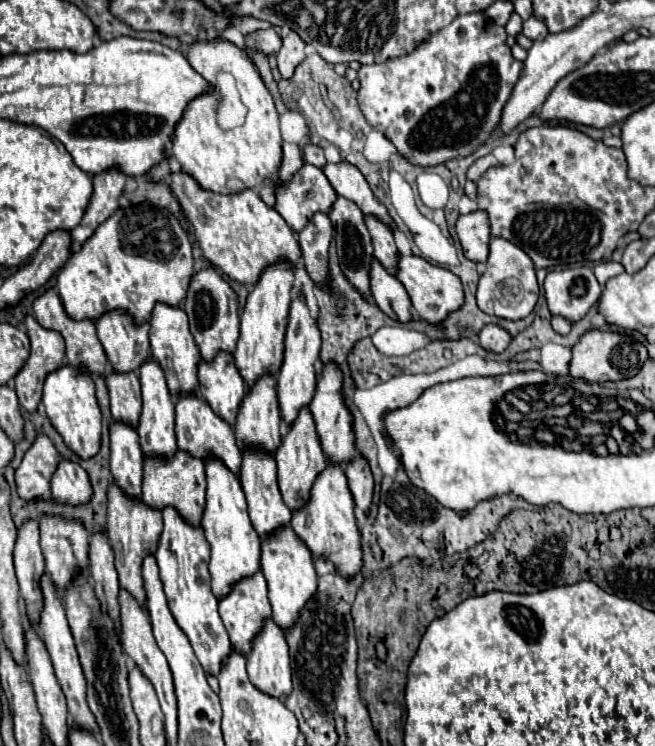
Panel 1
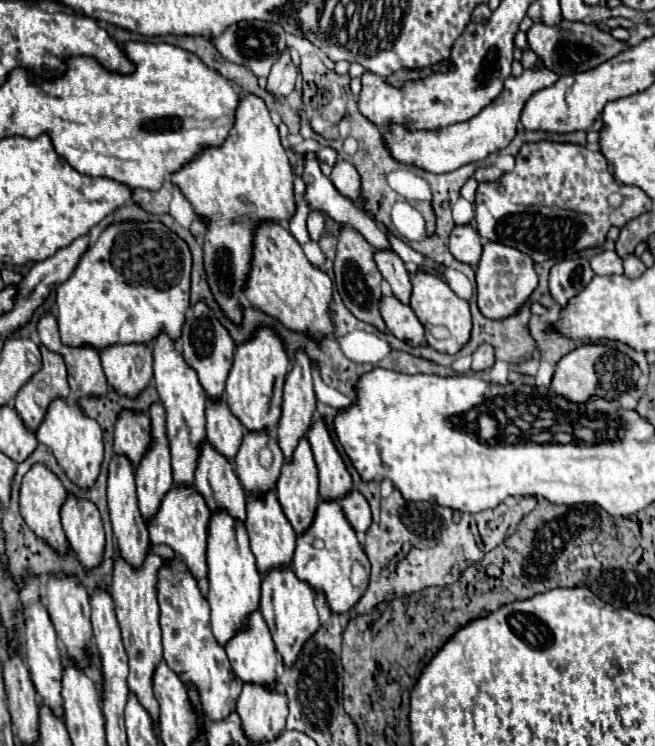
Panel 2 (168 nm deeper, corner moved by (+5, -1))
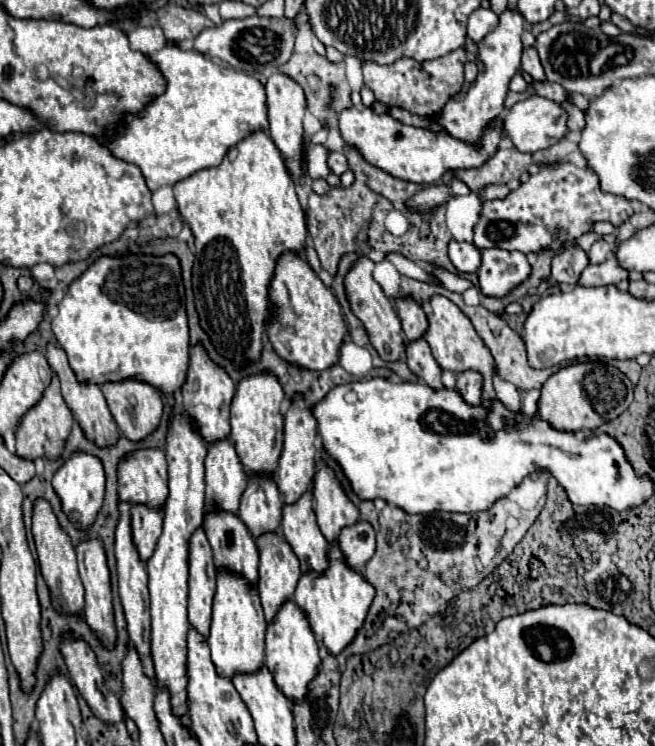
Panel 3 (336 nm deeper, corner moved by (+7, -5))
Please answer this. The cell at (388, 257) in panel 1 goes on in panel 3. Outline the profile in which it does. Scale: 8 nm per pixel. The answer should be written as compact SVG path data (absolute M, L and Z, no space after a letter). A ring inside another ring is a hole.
M398 298L396 300L398 316L402 320L402 330L406 334L406 340L414 342L424 336L424 330L428 330L428 318L418 302L412 298Z

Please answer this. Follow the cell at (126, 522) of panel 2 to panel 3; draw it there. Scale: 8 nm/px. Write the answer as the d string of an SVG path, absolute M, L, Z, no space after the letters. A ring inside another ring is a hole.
M120 502L120 522L116 528L116 560L118 560L118 592L120 592L120 600L124 606L124 614L126 614L126 622L128 622L128 632L130 632L130 640L136 648L136 652L140 654L140 658L144 658L144 674L148 674L148 678L152 678L156 682L154 676L154 664L152 664L152 656L150 656L150 610L148 610L148 572L144 570L144 562L138 558L134 542L132 542L132 534L130 534L130 504Z

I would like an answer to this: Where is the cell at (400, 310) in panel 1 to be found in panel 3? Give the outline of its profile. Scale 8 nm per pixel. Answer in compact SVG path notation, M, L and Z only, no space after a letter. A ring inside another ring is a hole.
M420 338L416 342L408 342L406 364L424 384L432 386L434 390L442 390L444 388L444 384L442 384L442 368L434 360L426 340Z

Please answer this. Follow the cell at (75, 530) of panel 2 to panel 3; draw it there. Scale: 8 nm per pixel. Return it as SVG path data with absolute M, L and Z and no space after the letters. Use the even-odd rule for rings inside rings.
M98 538L84 540L76 548L76 556L78 556L80 578L82 578L82 584L86 588L86 606L84 606L86 622L94 630L98 640L108 650L112 650L116 646L116 626L114 626L114 610L112 610L112 594L110 594L110 572L108 572L108 566L106 566L106 556L104 556L102 542Z

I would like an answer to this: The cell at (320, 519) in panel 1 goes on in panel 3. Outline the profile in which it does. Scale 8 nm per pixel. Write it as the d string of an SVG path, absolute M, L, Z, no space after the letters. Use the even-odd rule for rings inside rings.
M332 544L328 558L330 558L330 566L324 574L314 574L314 572L302 574L302 578L296 586L294 602L306 614L310 630L322 638L322 644L326 646L326 650L330 654L340 654L346 646L352 644L356 632L364 624L364 618L368 614L368 608L370 608L376 592L364 580L364 576L360 576L350 566L346 566L346 562L342 560L342 554L338 550L338 544Z

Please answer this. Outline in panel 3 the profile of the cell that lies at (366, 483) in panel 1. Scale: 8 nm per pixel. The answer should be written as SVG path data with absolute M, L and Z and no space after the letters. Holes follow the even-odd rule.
M358 520L354 526L346 526L338 538L340 552L344 554L344 562L354 570L360 570L376 552L376 536L368 522Z

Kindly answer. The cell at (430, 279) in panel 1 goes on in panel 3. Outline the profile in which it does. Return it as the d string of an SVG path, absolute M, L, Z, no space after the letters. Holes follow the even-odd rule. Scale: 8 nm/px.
M436 294L436 296L432 296L430 306L432 306L432 316L428 318L430 328L428 328L424 338L430 344L432 356L436 358L436 362L440 364L442 370L452 370L452 372L476 370L476 372L480 372L484 378L484 382L482 382L482 404L484 404L484 408L492 408L492 402L496 400L496 390L492 386L492 378L496 374L496 362L494 362L490 350L484 346L484 342L476 334L472 322L468 322L468 318L464 318L462 310L454 302Z

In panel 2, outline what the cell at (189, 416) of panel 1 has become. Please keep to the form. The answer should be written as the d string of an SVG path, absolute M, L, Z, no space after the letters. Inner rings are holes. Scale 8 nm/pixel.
M204 440L200 446L194 484L206 498L212 512L224 508L234 518L246 518L246 494L234 472L234 464L224 454L214 450L208 440Z

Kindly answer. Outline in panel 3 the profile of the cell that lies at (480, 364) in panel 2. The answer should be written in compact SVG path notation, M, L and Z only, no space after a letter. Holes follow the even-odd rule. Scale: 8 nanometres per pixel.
M474 370L462 372L456 380L456 390L460 390L460 396L472 404L478 406L480 404L480 396L482 396L482 376Z

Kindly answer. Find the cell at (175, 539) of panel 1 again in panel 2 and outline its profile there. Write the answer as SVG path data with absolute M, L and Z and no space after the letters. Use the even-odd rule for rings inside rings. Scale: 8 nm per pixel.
M178 558L174 566L160 566L156 590L160 604L164 660L182 678L182 682L192 682L198 688L202 708L210 722L226 718L228 712L232 712L236 706L242 690L242 680L234 674L224 646L218 644L210 630L210 606L200 592L196 578Z

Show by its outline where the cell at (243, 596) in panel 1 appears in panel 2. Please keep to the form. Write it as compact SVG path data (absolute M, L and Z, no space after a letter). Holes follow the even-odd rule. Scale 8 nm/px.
M254 610L248 614L246 618L246 626L242 630L238 630L238 634L234 638L230 638L230 642L226 644L226 654L230 658L230 664L236 672L236 676L242 682L252 682L252 684L266 684L266 686L274 686L278 680L278 672L276 672L276 650L274 650L274 642L270 638L270 630L266 626L266 620L262 618L260 610Z

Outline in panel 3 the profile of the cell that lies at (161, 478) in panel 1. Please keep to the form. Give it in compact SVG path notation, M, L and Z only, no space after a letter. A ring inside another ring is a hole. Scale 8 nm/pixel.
M198 528L190 542L188 620L190 620L190 626L204 638L208 638L208 630L210 630L212 582L216 582L214 556L204 530Z

